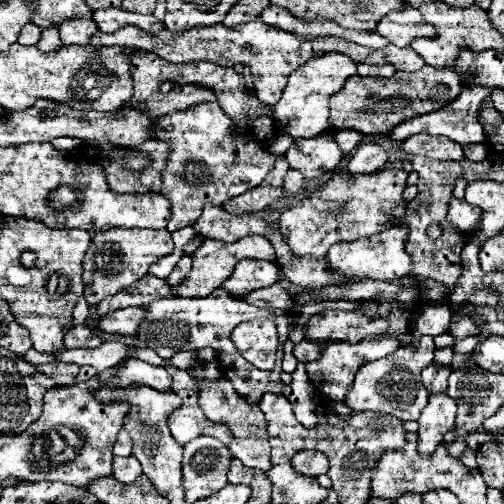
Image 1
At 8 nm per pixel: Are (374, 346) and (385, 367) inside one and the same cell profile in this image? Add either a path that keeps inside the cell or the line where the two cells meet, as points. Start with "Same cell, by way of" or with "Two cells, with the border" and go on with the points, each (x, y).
Two cells, with the border (343, 401), (345, 391), (348, 391), (348, 388), (352, 385), (360, 366), (363, 366), (366, 362), (383, 358), (385, 355), (391, 354), (401, 347)

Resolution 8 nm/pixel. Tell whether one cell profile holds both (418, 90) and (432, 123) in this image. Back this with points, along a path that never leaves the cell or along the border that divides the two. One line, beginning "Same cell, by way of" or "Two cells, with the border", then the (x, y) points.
Two cells, with the border (383, 136), (392, 130), (394, 126), (400, 124), (400, 122), (444, 109), (444, 106), (458, 98), (462, 93), (463, 87)

